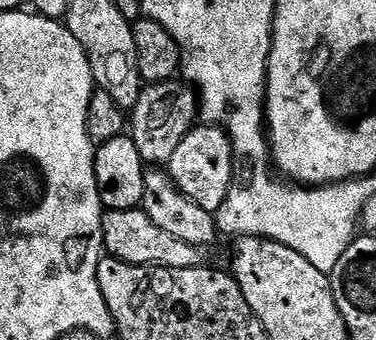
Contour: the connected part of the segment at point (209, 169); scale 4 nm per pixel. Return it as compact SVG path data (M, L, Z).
M216 125L194 126L187 137L179 141L179 149L175 149L167 170L177 188L187 193L195 205L215 213L227 198L227 189L231 189L233 176L233 146L225 128Z

